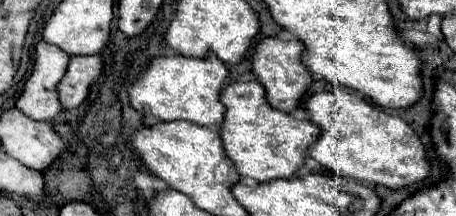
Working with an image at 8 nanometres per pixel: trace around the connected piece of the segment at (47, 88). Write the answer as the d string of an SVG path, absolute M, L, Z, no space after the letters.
M40 41L36 45L36 63L32 75L24 85L24 93L16 101L16 109L36 121L54 119L60 111L64 111L58 97L58 83L66 73L68 63L70 55L66 51Z

